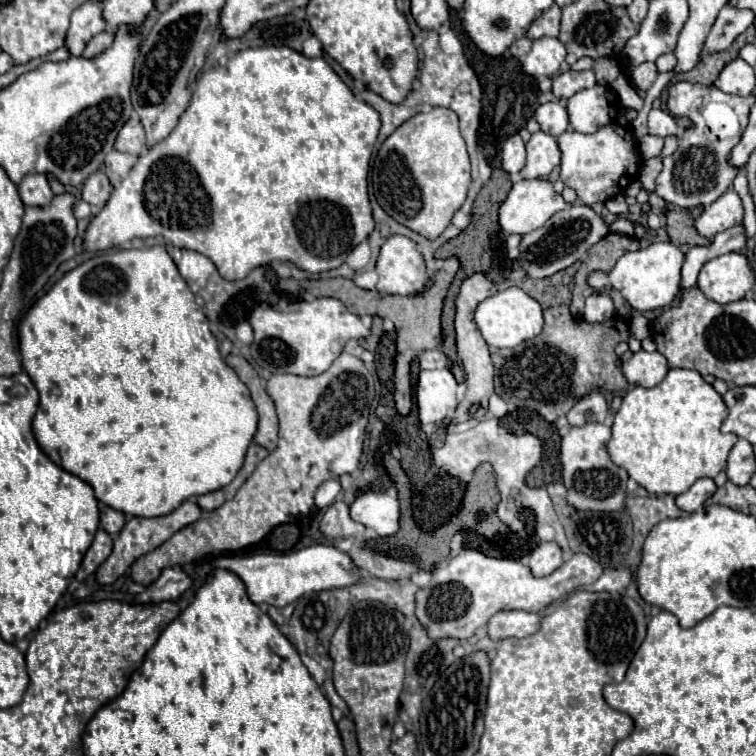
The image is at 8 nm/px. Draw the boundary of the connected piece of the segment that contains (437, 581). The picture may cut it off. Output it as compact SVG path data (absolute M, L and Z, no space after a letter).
M464 549L450 559L444 569L434 569L428 587L420 589L416 595L416 615L432 639L468 639L498 611L520 609L538 613L570 591L592 585L600 573L602 567L584 553L574 553L572 559L546 577L534 577L530 567L518 559L488 557L476 549Z

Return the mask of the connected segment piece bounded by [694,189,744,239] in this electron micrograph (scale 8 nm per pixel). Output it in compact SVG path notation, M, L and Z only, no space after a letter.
M728 189L720 199L716 199L712 205L704 209L704 213L696 219L694 227L700 235L706 239L712 239L716 233L730 229L732 225L738 225L742 221L744 207L734 189Z

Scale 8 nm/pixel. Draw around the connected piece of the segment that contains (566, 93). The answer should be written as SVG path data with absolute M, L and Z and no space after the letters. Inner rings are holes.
M566 71L554 77L554 85L552 85L552 93L558 99L570 99L574 93L594 87L596 79L592 71Z

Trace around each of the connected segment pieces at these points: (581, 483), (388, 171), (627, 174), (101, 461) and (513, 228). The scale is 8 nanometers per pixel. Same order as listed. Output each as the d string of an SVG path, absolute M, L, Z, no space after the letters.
M606 425L572 427L570 433L562 439L560 461L562 461L562 481L568 489L566 501L570 507L578 511L614 513L626 509L628 473L612 463L606 451L608 439L610 439L610 427Z
M446 107L418 113L400 125L400 129L382 143L372 167L372 189L382 209L426 239L436 239L450 225L452 215L466 201L468 185L470 161L466 143L458 131L456 113Z
M620 123L606 125L592 135L584 135L578 131L564 131L558 137L558 145L562 151L560 163L560 179L564 185L572 187L580 201L586 205L606 203L608 199L626 191L626 187L638 179L640 173L640 155L636 151L636 141L632 129Z
M160 245L150 249L120 249L110 255L96 255L70 273L66 273L17 325L18 349L22 353L22 367L34 381L39 393L39 403L32 429L42 451L62 469L78 475L92 485L98 501L108 507L134 517L162 517L180 507L186 499L226 487L240 471L248 445L256 433L256 405L248 397L248 387L236 377L236 371L228 367L218 351L216 337L208 329L208 319L194 301L194 293L180 277L172 257Z
M522 179L514 183L506 201L500 205L500 227L506 235L526 235L566 205L548 179Z

